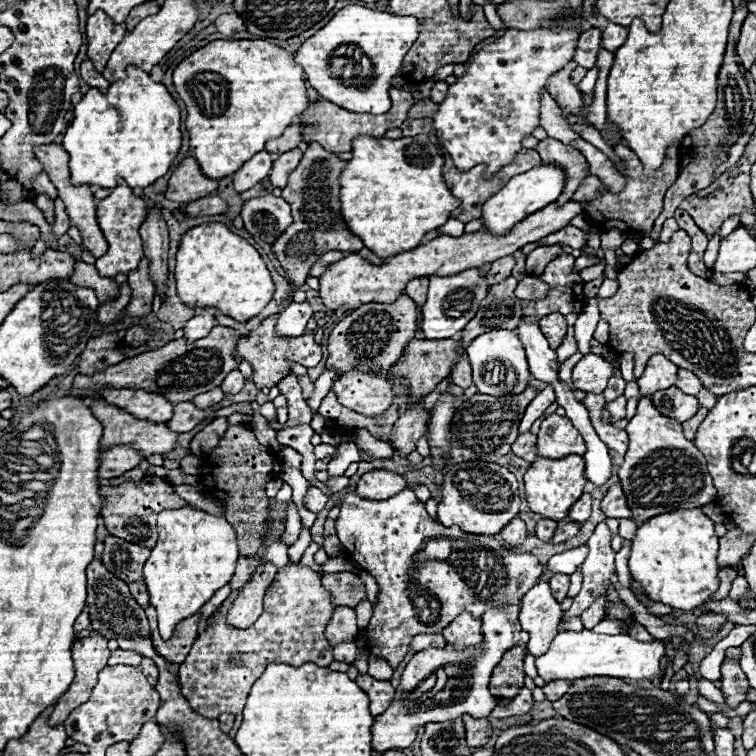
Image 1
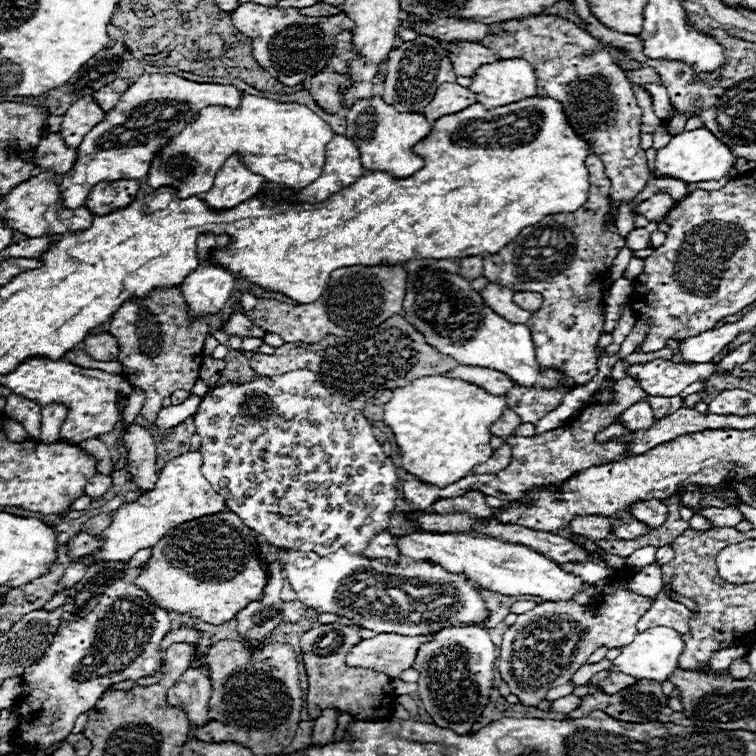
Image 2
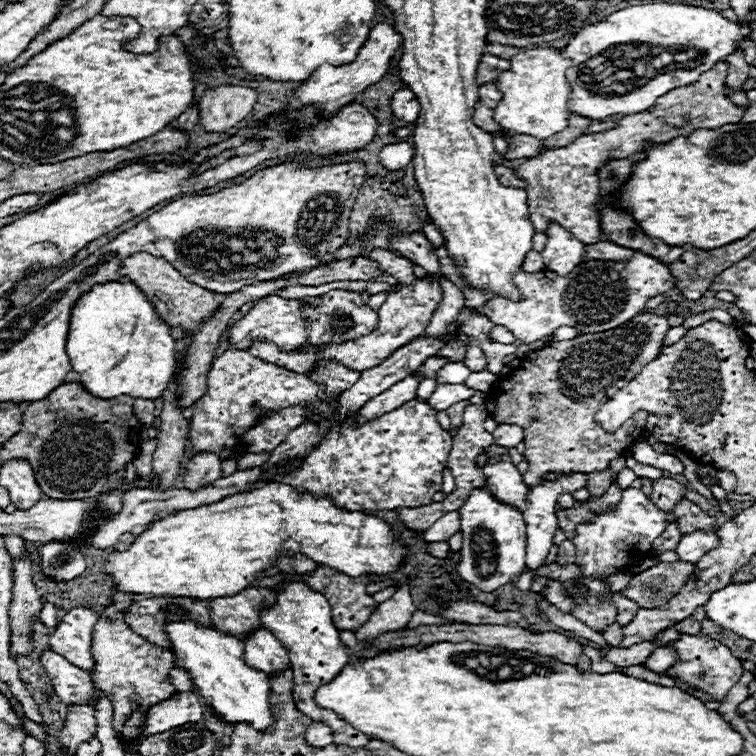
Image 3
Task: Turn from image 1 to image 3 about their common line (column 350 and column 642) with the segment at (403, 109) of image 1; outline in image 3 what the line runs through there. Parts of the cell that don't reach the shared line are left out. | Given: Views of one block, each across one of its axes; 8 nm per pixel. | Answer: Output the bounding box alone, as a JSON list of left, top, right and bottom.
[514,62,742,244]

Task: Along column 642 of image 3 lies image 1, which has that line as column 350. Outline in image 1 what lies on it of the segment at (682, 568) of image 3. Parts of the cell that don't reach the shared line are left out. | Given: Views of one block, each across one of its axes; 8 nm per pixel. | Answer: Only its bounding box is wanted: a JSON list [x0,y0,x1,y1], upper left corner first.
[322,572,366,608]

